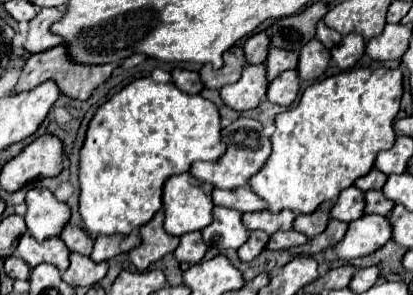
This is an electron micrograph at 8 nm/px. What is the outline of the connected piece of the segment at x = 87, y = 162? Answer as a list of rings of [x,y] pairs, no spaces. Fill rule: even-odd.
[[[151,77],[135,79],[101,105],[89,123],[79,167],[79,213],[85,229],[97,235],[129,235],[133,229],[151,221],[161,209],[163,183],[171,175],[187,173],[195,161],[215,161],[225,151],[221,141],[221,117],[215,103],[201,95],[185,95],[173,83],[157,83]]]

